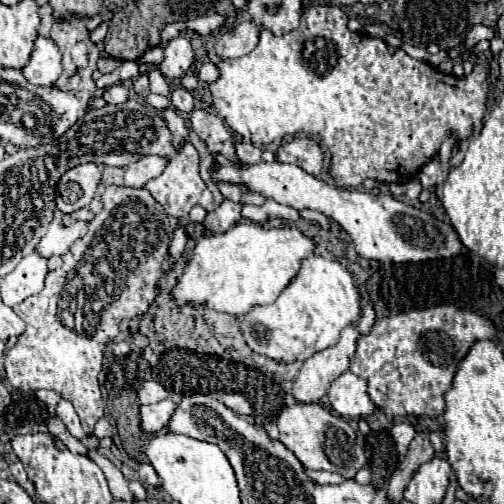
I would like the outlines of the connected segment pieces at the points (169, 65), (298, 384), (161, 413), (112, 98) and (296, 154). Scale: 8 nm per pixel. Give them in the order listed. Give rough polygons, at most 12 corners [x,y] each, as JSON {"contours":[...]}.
{"contours":[[[179,35],[165,47],[159,69],[169,79],[193,65],[193,47]],[[357,325],[337,345],[303,361],[293,383],[299,403],[319,403],[329,383],[349,369]],[[171,399],[141,405],[141,429],[167,427],[177,405]],[[121,83],[103,91],[107,103],[119,105],[129,97]],[[313,139],[279,145],[277,159],[319,177],[325,155]]]}

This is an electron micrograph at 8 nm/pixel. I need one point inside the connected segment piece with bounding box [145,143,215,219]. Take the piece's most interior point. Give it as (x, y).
(179, 187)

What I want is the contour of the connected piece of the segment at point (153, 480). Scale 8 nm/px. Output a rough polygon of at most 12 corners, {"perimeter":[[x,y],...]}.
{"perimeter":[[149,463],[139,465],[137,475],[149,487],[161,489],[161,477]]}

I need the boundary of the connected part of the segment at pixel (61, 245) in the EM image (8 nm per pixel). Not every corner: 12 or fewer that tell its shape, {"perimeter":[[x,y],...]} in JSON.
{"perimeter":[[57,215],[37,251],[41,257],[65,255],[87,223]]}

